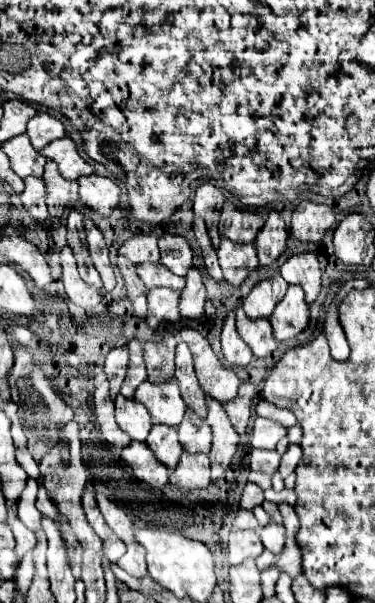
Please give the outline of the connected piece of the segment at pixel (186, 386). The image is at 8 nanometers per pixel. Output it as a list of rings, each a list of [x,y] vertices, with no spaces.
[[[179,342],[177,344],[177,356],[175,356],[175,364],[177,364],[177,370],[175,370],[175,378],[179,382],[179,388],[181,388],[181,396],[185,400],[185,404],[199,412],[199,416],[205,416],[207,414],[207,400],[205,400],[205,394],[199,386],[199,380],[195,376],[195,370],[193,370],[193,358],[191,358],[191,352],[189,352],[189,346],[185,342]]]

